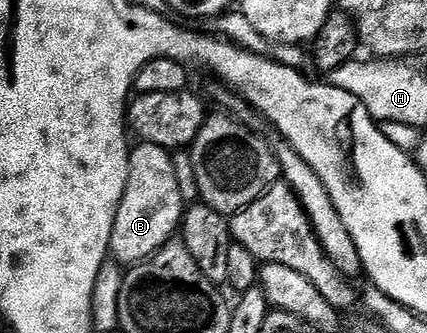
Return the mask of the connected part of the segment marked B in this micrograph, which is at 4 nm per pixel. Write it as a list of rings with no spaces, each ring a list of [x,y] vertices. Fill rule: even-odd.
[[[139,141],[130,148],[130,153],[129,177],[113,221],[109,252],[110,258],[119,265],[143,263],[150,255],[157,254],[165,244],[176,238],[185,210],[172,152],[161,145]]]

